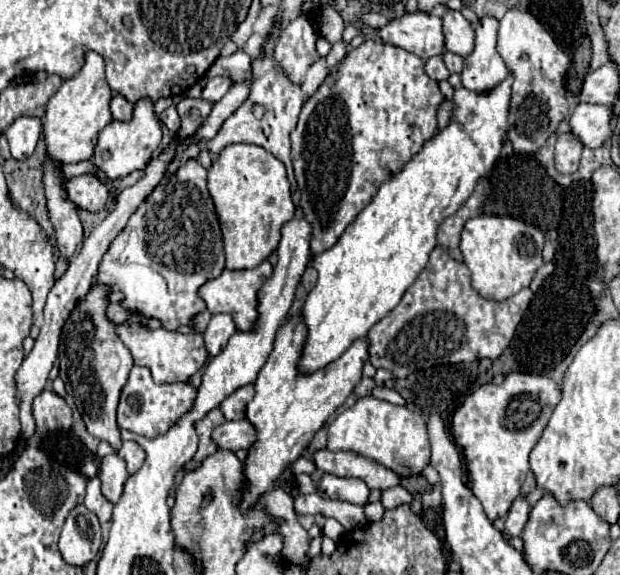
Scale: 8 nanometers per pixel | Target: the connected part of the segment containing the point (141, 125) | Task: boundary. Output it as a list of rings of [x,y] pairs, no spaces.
[[[141,100],[135,106],[131,122],[111,122],[99,132],[99,140],[93,152],[93,164],[101,168],[111,182],[125,178],[127,174],[143,168],[161,142],[161,122],[153,114],[153,102]]]

